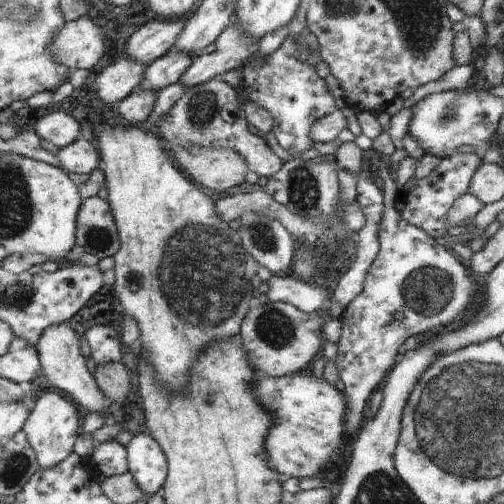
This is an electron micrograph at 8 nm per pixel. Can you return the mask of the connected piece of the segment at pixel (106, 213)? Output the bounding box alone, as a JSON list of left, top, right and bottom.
[75,196,119,259]

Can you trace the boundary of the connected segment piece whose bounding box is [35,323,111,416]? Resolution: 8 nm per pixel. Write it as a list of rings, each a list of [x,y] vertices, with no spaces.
[[[67,323],[47,326],[35,346],[39,354],[41,374],[46,376],[51,386],[66,392],[73,402],[78,402],[91,412],[111,416],[108,412],[110,402],[106,400],[94,377],[86,368],[86,356],[80,349],[79,337],[80,335]]]

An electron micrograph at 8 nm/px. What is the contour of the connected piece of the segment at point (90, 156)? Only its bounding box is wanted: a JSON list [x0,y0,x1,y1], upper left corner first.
[55,139,100,174]

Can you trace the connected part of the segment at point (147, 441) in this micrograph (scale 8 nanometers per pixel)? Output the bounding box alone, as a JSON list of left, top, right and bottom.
[125,433,167,497]

